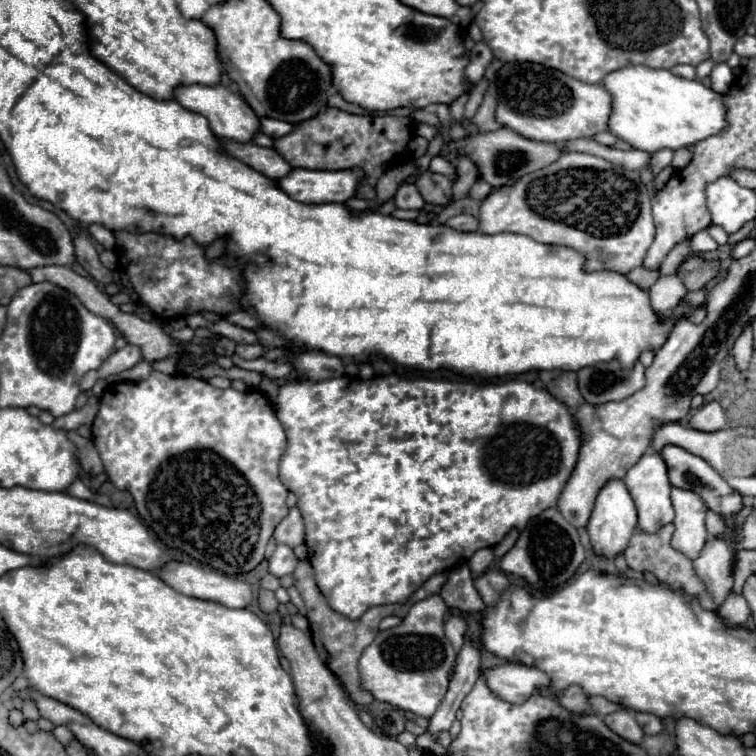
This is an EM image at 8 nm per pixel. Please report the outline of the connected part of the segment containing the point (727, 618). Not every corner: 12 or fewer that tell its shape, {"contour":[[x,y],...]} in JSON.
{"contour":[[731,592],[719,616],[727,626],[747,622],[751,610],[743,596]]}

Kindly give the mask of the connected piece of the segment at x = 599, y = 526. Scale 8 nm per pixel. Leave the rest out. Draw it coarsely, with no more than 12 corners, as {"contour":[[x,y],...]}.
{"contour":[[621,480],[607,482],[587,524],[603,558],[625,552],[635,508]]}

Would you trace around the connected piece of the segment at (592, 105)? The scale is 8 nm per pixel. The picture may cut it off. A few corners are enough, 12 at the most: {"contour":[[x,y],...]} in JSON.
{"contour":[[505,64],[497,120],[539,142],[609,130],[613,102],[541,64]]}

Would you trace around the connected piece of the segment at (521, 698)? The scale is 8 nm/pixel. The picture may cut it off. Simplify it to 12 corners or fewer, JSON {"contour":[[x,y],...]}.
{"contour":[[529,666],[481,672],[489,688],[521,704],[549,688],[549,676]]}

